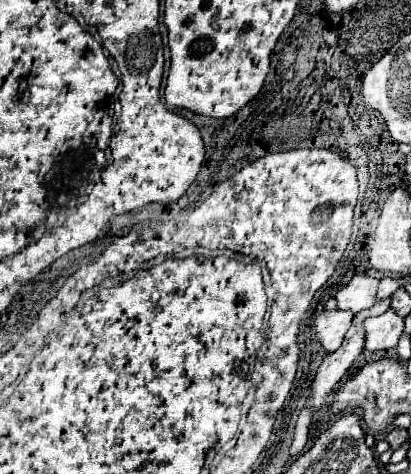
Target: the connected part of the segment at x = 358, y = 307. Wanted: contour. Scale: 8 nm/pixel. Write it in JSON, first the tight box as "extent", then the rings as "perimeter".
{"extent":[336,276,378,312],"perimeter":[[[354,276],[346,286],[342,286],[336,294],[336,302],[340,310],[362,312],[376,304],[376,288],[378,280],[372,276]]]}

